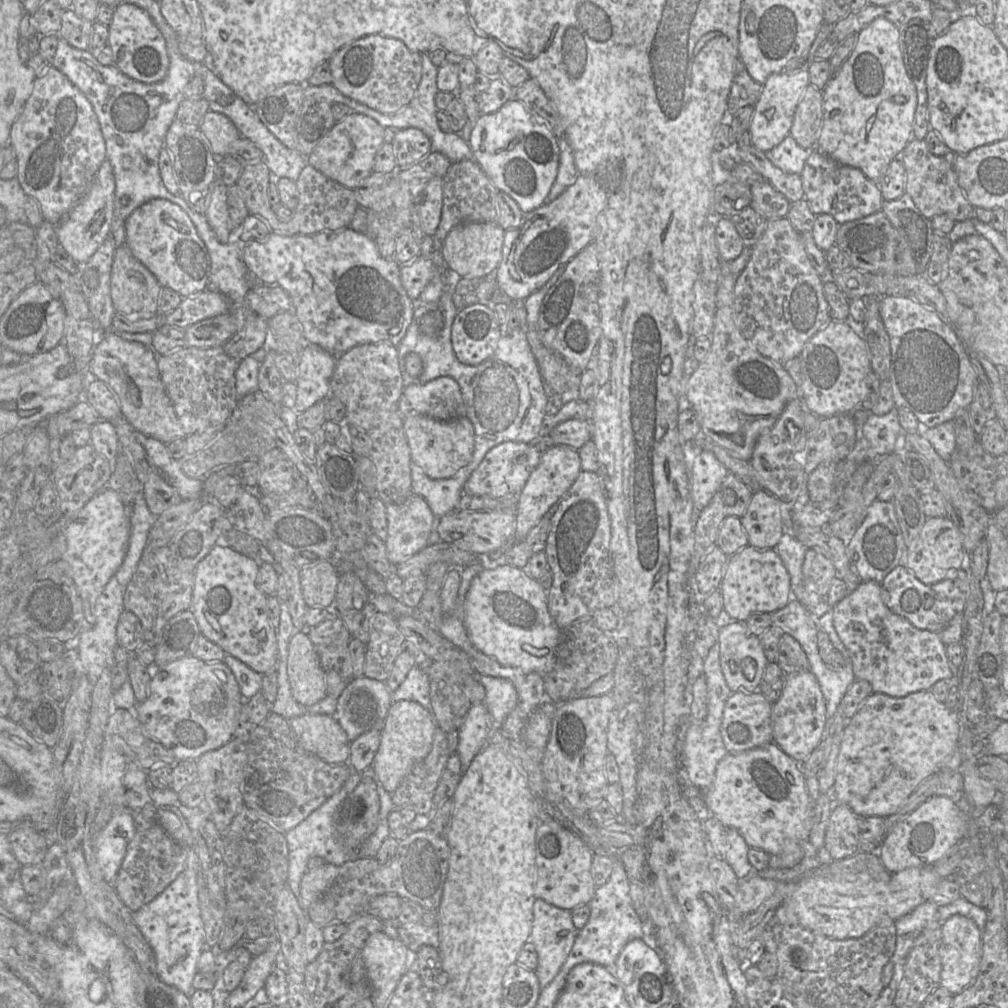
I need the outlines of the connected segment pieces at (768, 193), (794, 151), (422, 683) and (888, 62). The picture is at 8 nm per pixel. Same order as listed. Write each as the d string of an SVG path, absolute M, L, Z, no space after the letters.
M767 181L750 185L752 194L750 207L767 220L784 218L791 203Z
M788 134L780 144L765 154L772 164L783 172L801 174L810 151L799 146Z
M417 664L410 669L405 680L392 692L392 703L402 700L415 701L433 714L427 670Z
M879 17L857 35L857 43L838 72L823 88L823 123L814 149L859 169L879 186L886 167L913 138L917 91L909 78L900 48L899 28Z

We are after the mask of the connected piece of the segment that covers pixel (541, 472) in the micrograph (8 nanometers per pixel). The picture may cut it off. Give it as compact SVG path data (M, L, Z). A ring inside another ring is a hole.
M554 445L541 454L536 468L519 493L516 510L515 543L524 541L529 531L548 513L551 516L564 494L582 471L578 450L564 445Z

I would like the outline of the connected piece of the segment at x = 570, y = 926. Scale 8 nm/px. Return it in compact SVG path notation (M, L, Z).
M537 898L533 905L533 926L529 936L538 955L538 965L535 974L540 987L547 987L558 975L566 962L579 930L574 926L571 911L556 907L543 899Z

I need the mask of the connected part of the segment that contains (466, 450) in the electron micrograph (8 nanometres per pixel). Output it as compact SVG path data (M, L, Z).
M410 415L404 418L403 428L412 462L432 479L450 478L471 461L475 434L474 427L466 416L438 420L423 415Z

